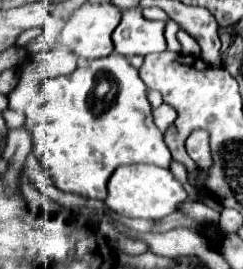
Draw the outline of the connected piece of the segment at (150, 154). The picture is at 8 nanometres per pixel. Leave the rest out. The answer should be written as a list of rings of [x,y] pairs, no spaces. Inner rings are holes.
[[[111,52],[109,56],[95,58],[95,60],[83,60],[83,62],[79,62],[79,66],[77,66],[71,74],[67,74],[67,76],[57,76],[57,78],[47,78],[47,80],[43,80],[43,82],[41,82],[41,88],[39,88],[39,92],[37,92],[33,104],[31,104],[31,110],[27,112],[25,128],[33,134],[37,158],[41,160],[43,166],[49,168],[55,186],[61,188],[61,190],[65,190],[65,192],[75,192],[75,194],[83,194],[83,196],[89,196],[89,198],[105,200],[105,196],[107,196],[107,180],[109,180],[109,176],[115,172],[117,166],[123,166],[123,164],[139,164],[139,162],[157,164],[157,166],[163,166],[163,168],[169,168],[169,166],[171,166],[171,152],[169,152],[167,144],[163,142],[163,134],[161,134],[161,130],[155,126],[153,116],[151,116],[151,104],[149,104],[149,100],[147,100],[147,86],[145,86],[143,80],[139,78],[137,70],[129,64],[129,60],[127,60],[125,56],[119,56],[117,52]]]

